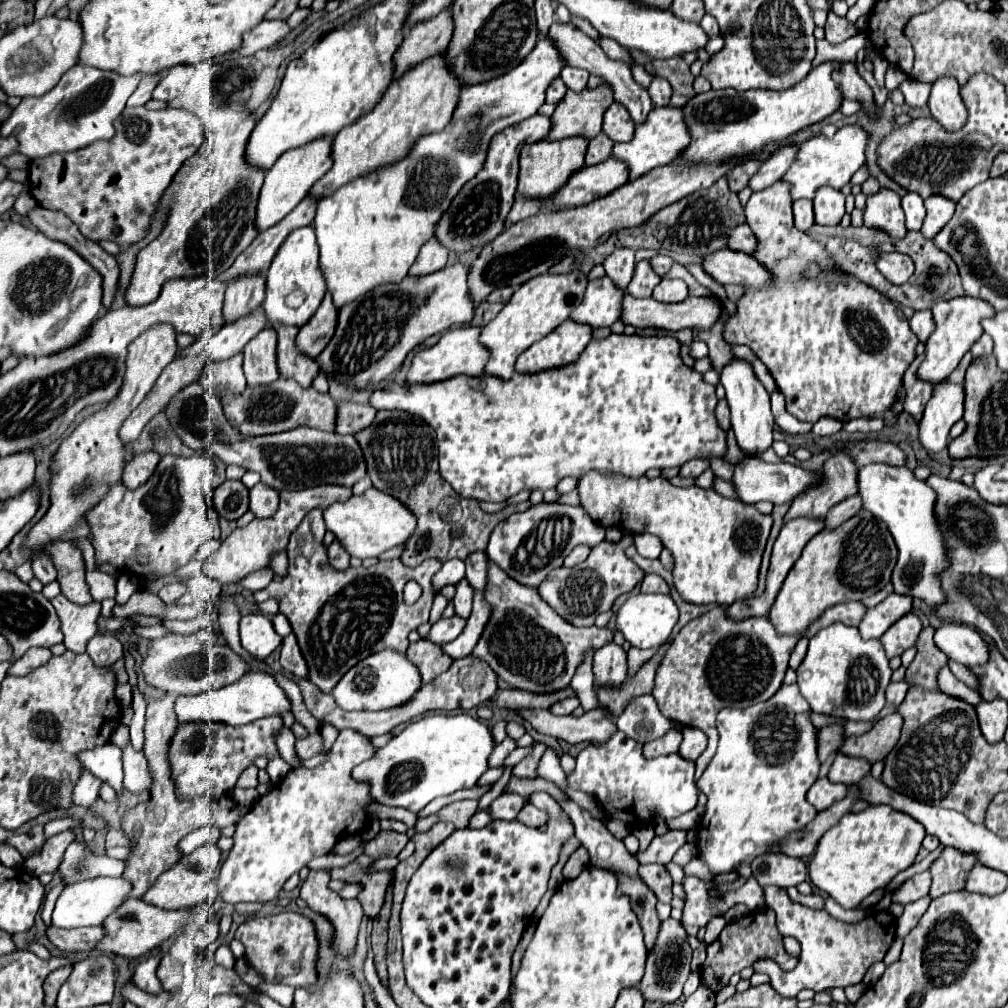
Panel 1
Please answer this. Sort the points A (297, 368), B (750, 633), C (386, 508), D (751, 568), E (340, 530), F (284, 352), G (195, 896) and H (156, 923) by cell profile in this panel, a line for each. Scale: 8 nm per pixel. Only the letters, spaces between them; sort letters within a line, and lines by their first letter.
A F
B
C E
D
G
H

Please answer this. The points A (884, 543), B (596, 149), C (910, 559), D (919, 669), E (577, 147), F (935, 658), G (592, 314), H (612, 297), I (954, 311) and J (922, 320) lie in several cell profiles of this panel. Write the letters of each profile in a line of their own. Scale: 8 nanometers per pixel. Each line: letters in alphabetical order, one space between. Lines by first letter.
A
B
C
D F
E
G H
I
J

